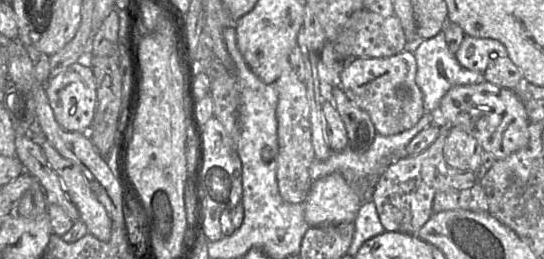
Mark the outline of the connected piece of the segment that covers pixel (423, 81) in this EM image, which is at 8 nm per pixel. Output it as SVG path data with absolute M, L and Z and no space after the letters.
M443 31L433 38L420 40L413 54L417 63L416 83L423 94L424 110L436 114L436 124L440 102L453 86L477 85L485 82L484 74L465 69L459 64L456 56L448 48Z

